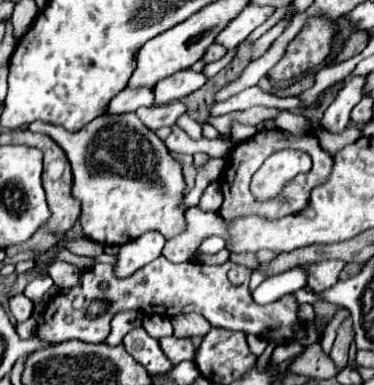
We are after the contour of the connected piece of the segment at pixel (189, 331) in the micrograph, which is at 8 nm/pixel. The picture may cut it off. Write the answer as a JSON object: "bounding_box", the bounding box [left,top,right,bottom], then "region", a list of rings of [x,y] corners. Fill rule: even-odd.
{"bounding_box":[171,313,212,337],"region":[[[188,313],[171,317],[176,337],[204,337],[212,325],[198,313]]]}

